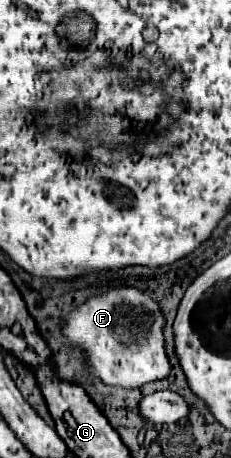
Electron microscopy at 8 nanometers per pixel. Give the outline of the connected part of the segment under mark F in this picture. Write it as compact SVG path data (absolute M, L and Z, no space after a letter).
M125 286L93 296L87 304L69 312L63 318L63 338L65 344L83 346L89 356L89 368L107 384L137 388L151 380L167 378L171 372L171 364L165 354L163 326L165 320L157 302L153 302L149 294L139 292L135 286Z

